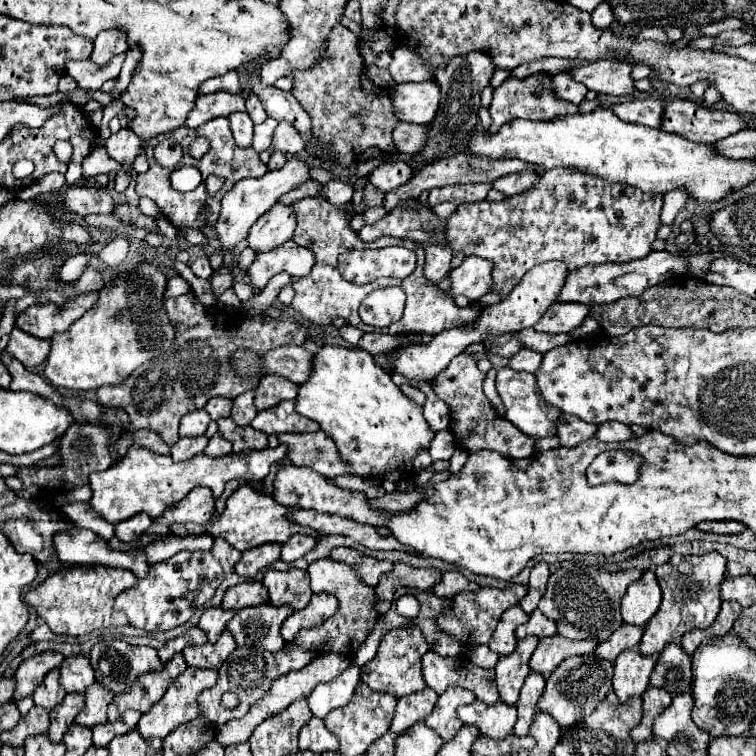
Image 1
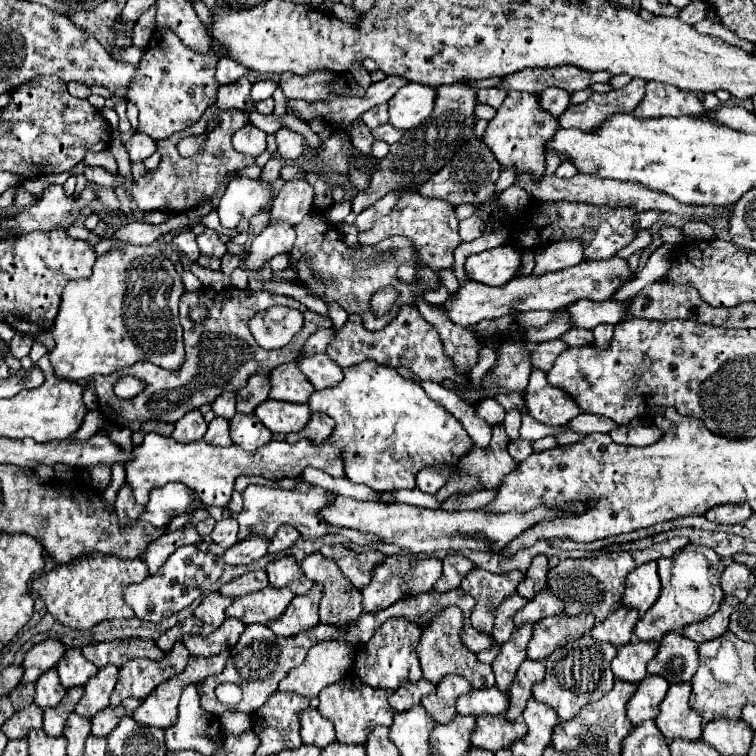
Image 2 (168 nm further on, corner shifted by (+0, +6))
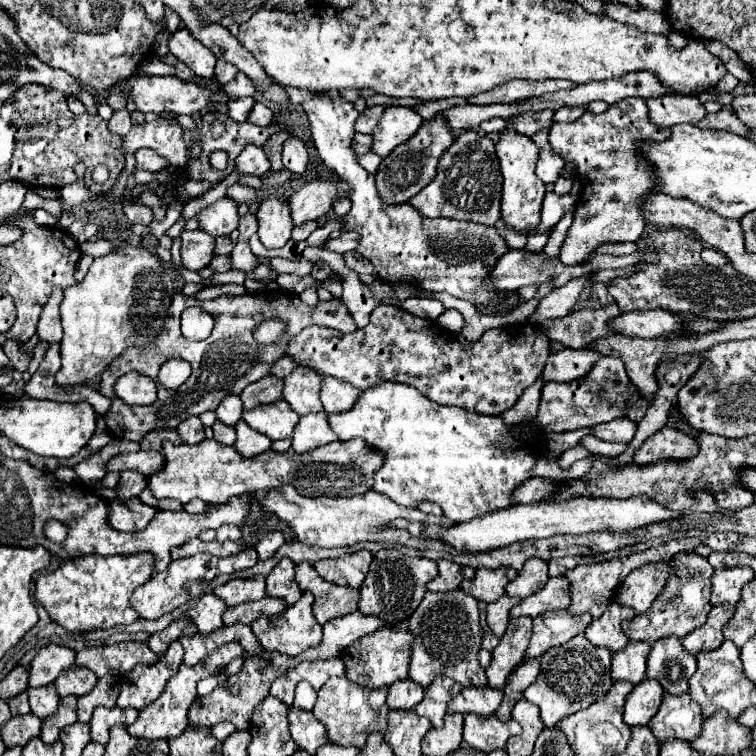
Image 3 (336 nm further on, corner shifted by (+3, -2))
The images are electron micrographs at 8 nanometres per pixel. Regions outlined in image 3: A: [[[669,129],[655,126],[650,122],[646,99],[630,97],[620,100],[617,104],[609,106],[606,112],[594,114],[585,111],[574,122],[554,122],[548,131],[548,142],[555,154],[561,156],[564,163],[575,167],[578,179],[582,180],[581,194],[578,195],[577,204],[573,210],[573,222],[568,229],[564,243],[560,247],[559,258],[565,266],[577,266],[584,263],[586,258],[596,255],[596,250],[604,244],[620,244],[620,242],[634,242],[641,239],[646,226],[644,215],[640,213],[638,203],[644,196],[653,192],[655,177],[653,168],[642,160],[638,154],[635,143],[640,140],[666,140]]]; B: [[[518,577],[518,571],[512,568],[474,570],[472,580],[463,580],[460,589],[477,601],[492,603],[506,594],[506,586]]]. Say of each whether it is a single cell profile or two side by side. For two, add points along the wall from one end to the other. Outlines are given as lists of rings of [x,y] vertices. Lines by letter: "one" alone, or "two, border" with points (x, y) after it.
A: one
B: one

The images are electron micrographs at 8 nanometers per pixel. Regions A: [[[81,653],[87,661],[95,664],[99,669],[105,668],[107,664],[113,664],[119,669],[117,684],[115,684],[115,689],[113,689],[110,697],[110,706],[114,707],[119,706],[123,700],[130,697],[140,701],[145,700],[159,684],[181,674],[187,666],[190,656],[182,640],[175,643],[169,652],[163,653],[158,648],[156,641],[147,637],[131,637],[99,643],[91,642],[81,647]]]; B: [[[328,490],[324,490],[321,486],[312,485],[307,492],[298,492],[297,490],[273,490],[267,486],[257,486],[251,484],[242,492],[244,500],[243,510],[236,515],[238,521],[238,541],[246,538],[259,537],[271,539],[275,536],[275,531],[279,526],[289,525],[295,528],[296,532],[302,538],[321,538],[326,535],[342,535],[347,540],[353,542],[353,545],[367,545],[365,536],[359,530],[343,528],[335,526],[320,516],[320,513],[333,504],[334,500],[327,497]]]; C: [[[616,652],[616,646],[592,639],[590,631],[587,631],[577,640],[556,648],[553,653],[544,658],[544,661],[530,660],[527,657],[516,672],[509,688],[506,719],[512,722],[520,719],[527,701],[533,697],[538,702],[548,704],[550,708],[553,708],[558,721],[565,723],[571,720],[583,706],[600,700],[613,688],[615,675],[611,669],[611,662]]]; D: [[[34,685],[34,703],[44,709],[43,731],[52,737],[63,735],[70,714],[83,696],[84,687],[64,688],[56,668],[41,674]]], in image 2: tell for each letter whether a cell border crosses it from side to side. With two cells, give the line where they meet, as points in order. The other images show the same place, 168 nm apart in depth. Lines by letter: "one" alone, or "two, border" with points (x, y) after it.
A: two, border (165, 653), (160, 659), (129, 659), (119, 669)
B: one
C: two, border (544, 661), (544, 675), (531, 687), (532, 696)
D: two, border (67, 689), (56, 705), (44, 709)

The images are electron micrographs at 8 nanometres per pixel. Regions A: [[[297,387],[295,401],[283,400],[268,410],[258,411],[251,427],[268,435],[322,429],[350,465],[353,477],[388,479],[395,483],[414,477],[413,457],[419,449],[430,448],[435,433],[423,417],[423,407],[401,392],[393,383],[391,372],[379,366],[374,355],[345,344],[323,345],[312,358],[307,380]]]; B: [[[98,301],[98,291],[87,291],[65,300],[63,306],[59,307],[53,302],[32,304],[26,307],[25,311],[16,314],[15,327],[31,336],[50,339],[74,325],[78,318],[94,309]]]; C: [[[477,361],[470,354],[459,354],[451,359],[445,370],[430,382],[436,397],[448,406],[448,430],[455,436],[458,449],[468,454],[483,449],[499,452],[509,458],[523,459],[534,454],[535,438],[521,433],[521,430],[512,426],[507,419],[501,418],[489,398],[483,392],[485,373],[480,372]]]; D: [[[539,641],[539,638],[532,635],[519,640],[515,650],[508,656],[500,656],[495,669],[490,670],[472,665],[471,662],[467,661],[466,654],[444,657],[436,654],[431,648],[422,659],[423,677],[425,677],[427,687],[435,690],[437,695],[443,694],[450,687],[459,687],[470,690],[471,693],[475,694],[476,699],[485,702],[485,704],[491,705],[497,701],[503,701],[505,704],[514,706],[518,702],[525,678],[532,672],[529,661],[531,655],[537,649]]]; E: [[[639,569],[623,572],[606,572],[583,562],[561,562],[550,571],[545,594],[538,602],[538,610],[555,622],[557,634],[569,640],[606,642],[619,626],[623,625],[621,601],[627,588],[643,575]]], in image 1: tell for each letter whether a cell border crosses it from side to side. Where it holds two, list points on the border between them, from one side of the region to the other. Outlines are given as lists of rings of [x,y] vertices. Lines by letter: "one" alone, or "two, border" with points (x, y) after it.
A: two, border (295, 401), (294, 409), (316, 421), (321, 428)
B: one
C: one
D: two, border (494, 669), (494, 681), (500, 700)
E: one

